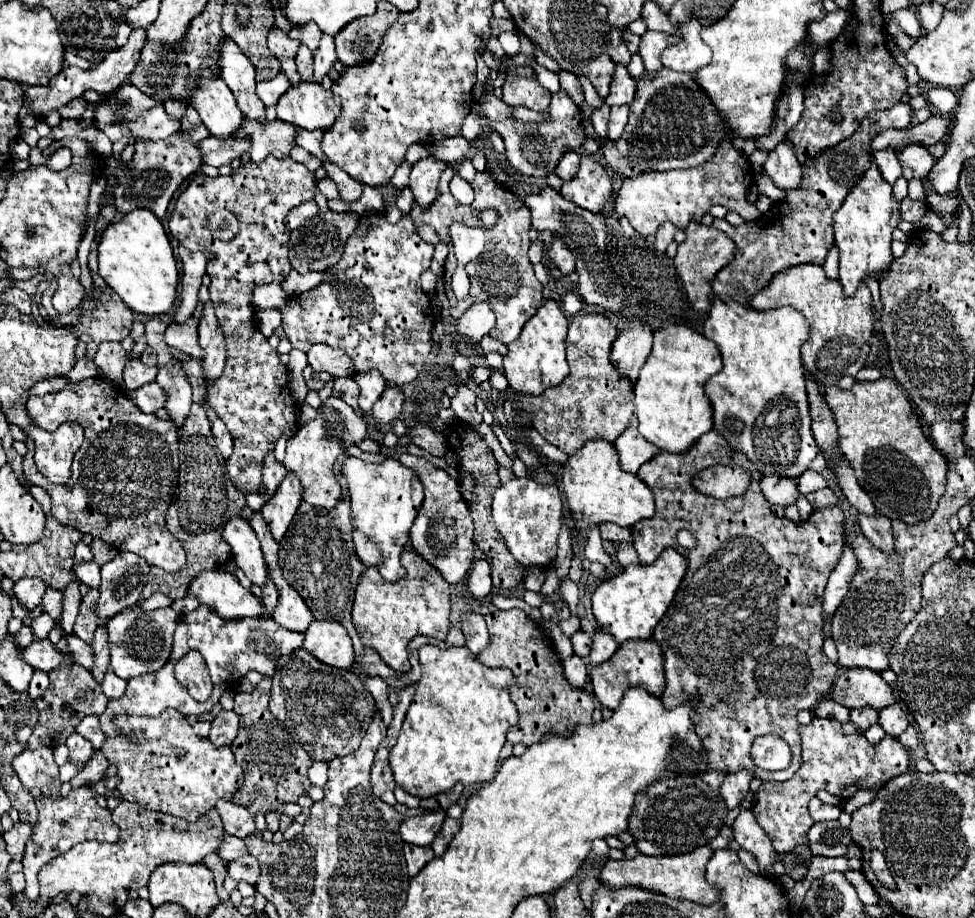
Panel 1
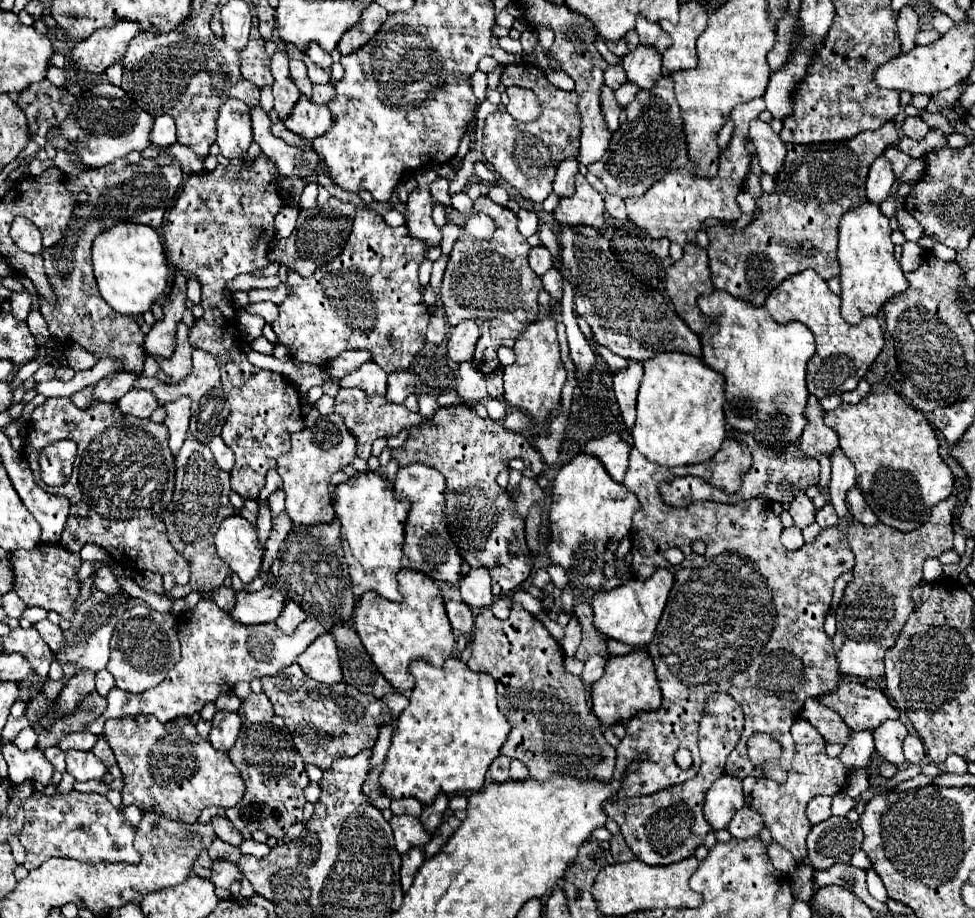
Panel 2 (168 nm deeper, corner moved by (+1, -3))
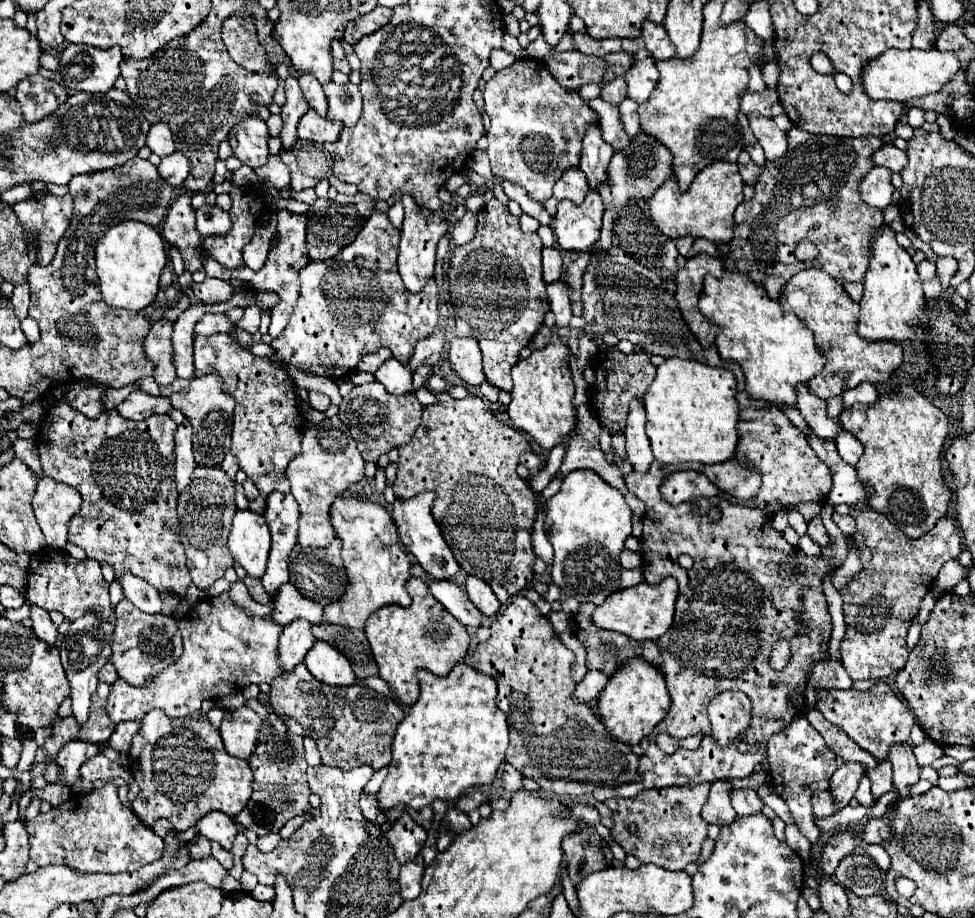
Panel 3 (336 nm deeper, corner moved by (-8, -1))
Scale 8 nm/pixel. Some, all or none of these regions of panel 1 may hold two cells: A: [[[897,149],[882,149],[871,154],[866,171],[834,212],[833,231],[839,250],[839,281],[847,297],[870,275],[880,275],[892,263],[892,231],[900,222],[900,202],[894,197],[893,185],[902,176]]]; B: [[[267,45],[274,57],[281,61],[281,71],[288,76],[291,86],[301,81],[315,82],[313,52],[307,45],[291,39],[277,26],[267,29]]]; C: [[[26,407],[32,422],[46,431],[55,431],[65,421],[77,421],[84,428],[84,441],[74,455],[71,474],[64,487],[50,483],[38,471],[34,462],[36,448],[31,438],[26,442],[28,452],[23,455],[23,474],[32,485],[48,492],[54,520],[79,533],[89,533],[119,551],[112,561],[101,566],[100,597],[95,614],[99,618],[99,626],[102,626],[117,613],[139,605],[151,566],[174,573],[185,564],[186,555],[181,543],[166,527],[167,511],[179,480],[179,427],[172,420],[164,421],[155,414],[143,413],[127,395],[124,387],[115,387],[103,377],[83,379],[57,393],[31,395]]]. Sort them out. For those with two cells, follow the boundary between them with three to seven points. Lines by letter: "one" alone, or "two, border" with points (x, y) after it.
A: two, border (871, 160), (877, 166), (881, 176), (892, 186)
B: two, border (300, 43), (294, 59), (301, 80)
C: two, border (119, 551), (130, 550), (135, 552), (150, 566)

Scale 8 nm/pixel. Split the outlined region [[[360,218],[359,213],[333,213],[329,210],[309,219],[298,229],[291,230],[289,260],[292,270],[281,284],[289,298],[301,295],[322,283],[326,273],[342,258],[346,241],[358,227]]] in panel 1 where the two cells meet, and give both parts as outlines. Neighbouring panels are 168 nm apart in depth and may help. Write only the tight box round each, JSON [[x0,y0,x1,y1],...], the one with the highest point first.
[[289,210,360,275],[281,268,329,298]]

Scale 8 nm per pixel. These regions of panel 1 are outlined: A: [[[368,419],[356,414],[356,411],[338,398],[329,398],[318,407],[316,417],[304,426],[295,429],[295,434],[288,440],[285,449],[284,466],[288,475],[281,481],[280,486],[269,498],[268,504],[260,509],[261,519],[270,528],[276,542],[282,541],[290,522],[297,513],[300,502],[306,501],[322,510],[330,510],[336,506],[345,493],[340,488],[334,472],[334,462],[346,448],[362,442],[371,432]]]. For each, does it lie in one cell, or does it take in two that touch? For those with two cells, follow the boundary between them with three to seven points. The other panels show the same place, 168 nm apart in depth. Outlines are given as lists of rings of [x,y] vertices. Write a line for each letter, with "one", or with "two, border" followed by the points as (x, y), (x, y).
A: two, border (288, 472), (291, 471), (297, 476), (302, 489), (302, 500)

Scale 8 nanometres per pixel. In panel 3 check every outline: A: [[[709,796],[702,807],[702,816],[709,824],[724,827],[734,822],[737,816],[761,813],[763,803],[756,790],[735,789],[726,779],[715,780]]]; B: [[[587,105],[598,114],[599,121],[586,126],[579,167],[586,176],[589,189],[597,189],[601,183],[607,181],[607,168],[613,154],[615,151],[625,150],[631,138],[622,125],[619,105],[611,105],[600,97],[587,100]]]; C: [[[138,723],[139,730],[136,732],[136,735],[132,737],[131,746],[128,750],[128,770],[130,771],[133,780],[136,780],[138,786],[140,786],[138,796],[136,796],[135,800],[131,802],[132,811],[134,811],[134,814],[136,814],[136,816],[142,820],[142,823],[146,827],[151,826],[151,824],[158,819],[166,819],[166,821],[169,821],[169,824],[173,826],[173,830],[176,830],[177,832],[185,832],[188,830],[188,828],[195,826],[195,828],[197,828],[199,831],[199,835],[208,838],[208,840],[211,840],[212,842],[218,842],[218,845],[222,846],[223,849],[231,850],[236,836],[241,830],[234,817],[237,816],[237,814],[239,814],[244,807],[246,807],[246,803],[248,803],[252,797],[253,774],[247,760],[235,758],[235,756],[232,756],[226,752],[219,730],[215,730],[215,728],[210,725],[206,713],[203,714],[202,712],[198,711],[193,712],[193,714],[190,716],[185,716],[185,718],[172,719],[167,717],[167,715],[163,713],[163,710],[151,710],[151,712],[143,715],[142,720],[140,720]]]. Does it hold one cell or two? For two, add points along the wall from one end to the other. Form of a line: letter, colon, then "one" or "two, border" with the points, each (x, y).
A: two, border (735, 789), (730, 794), (730, 802), (737, 815)
B: two, border (598, 122), (601, 135), (615, 150)
C: two, border (233, 818), (227, 813), (213, 810), (208, 812), (195, 827)

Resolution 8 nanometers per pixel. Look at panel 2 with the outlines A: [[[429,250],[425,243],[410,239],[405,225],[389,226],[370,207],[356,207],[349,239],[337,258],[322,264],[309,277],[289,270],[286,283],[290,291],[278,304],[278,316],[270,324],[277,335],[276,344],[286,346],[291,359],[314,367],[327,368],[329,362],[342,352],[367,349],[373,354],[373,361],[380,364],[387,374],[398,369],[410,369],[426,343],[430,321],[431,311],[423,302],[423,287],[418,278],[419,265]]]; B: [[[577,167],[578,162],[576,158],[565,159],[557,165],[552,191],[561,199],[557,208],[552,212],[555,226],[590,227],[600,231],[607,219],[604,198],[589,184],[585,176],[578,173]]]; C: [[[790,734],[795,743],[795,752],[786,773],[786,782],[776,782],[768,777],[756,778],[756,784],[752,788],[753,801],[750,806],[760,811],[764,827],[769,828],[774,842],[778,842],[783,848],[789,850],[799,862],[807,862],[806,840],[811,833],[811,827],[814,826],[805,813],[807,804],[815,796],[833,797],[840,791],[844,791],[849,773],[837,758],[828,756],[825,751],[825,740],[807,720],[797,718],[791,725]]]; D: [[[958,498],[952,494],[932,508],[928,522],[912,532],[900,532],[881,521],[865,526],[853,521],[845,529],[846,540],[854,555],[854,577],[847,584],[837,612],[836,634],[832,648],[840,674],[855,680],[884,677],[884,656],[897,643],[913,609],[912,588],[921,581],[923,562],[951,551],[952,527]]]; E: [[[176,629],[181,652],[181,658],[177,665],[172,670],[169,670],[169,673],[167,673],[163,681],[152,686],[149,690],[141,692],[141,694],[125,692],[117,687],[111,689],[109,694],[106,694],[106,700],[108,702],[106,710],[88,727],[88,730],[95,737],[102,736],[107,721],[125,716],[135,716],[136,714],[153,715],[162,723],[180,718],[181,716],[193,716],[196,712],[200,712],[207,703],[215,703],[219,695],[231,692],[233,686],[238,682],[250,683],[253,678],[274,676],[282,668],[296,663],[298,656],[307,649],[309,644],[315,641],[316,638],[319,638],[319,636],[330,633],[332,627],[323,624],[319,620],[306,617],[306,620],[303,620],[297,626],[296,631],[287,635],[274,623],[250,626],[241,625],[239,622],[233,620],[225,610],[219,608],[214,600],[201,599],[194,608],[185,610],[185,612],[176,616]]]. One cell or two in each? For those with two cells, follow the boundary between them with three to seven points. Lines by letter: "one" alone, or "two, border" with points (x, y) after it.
A: one
B: two, border (578, 173), (574, 177), (573, 194), (561, 198)
C: one
D: one
E: one

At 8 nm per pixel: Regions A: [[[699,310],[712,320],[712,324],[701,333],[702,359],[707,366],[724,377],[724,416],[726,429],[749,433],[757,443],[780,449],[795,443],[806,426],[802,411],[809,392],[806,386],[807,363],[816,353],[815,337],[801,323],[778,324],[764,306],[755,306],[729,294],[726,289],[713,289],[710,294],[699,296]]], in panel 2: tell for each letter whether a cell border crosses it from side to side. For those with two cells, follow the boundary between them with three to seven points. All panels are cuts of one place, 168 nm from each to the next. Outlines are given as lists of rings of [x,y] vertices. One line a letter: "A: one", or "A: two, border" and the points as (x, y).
A: one

